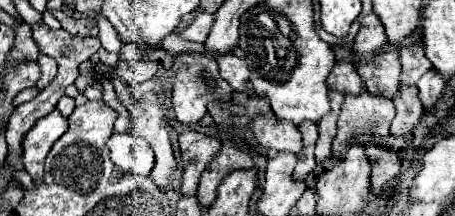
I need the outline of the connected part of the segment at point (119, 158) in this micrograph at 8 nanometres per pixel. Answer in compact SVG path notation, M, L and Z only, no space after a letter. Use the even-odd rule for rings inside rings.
M113 134L107 142L111 160L125 172L147 176L153 168L153 150L151 146L133 134Z

